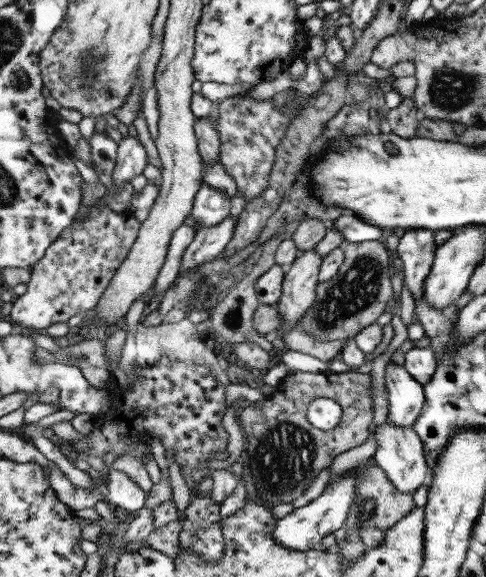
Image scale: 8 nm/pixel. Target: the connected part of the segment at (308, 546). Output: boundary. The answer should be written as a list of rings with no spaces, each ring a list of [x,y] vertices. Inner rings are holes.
[[[368,458],[368,460],[355,466],[352,470],[348,470],[344,474],[344,478],[340,481],[332,482],[326,493],[317,500],[314,500],[308,506],[298,508],[292,512],[287,518],[280,519],[275,531],[276,543],[284,548],[290,548],[290,550],[300,550],[299,552],[309,552],[308,550],[314,550],[319,548],[322,540],[326,536],[334,534],[336,530],[345,528],[348,518],[351,516],[353,496],[355,495],[356,479],[358,479],[358,470],[360,467],[368,467],[376,463],[376,458]]]

